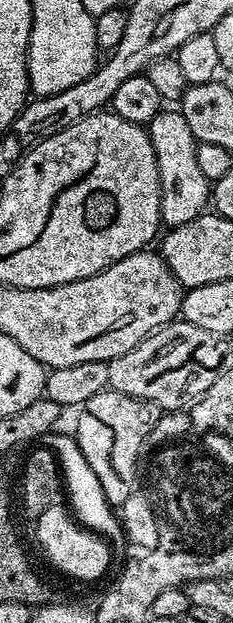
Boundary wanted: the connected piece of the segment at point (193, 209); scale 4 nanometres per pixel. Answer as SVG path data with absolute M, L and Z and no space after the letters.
M163 110L147 126L151 146L155 146L155 158L159 166L159 186L161 187L161 223L169 228L178 228L181 224L191 222L206 211L211 200L211 181L203 178L199 162L195 162L197 139L187 126L180 110Z

